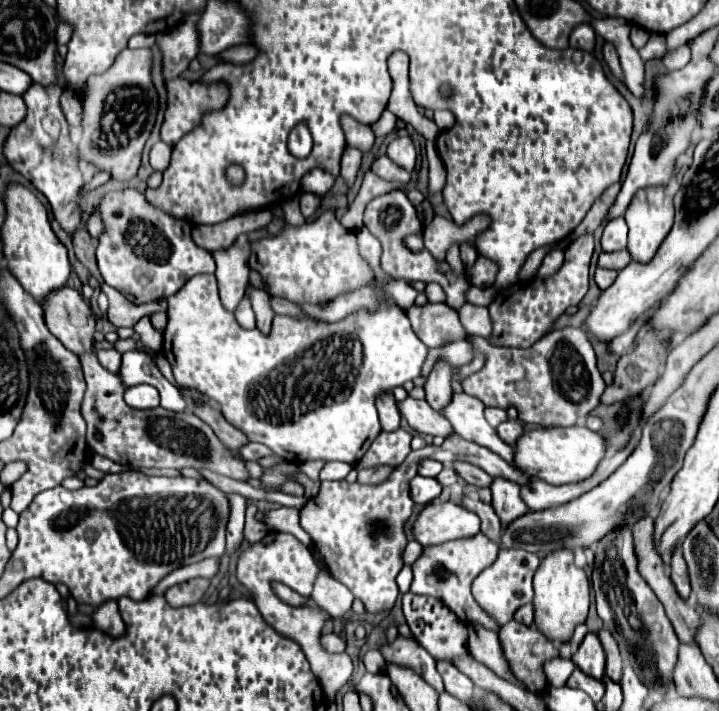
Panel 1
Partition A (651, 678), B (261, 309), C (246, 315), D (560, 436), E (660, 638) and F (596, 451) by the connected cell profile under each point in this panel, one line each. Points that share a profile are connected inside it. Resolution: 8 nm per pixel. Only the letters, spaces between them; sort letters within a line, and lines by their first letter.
A E
B
C
D F

